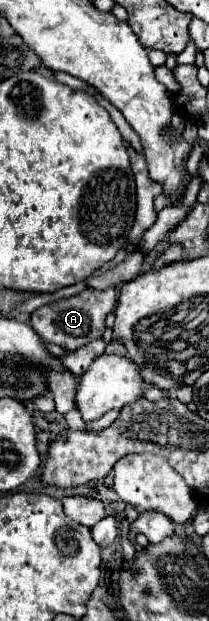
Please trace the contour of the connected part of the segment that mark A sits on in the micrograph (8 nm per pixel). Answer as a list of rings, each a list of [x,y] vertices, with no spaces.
[[[108,287],[104,291],[98,289],[84,289],[82,293],[70,297],[70,299],[60,299],[56,303],[48,303],[42,305],[40,309],[36,309],[30,315],[30,325],[32,329],[48,343],[56,343],[62,349],[74,351],[94,339],[100,339],[104,333],[104,319],[106,315],[114,309],[118,299],[118,289],[116,287]]]

